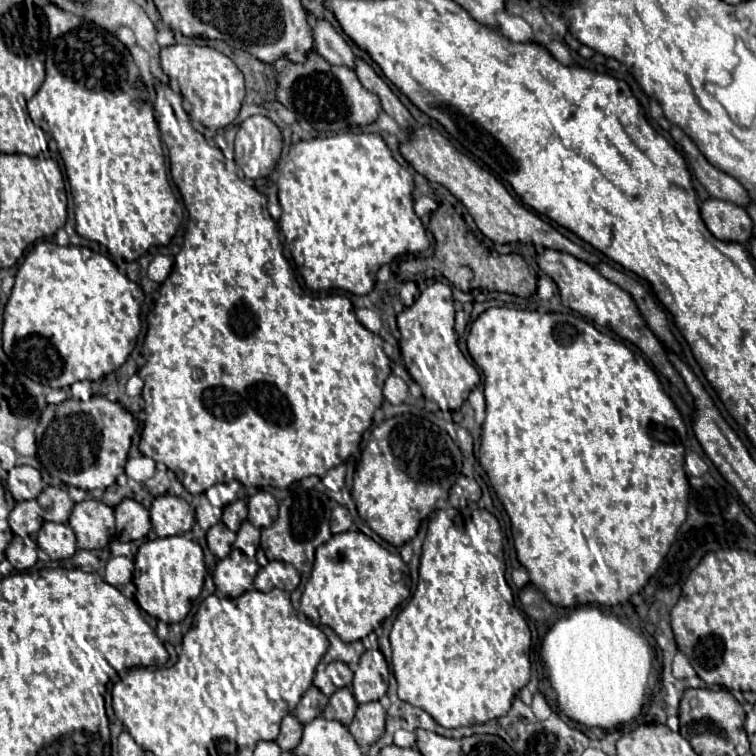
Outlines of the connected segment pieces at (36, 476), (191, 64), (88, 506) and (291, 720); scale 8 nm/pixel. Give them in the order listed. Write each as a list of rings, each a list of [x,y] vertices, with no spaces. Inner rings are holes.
[[[14,466],[8,472],[6,484],[8,484],[8,490],[16,502],[38,498],[38,494],[44,490],[40,472],[32,466]]]
[[[168,46],[160,52],[162,70],[178,84],[180,94],[190,106],[190,118],[210,130],[226,128],[240,112],[244,100],[244,76],[238,66],[222,52],[208,46]]]
[[[88,498],[74,504],[74,510],[70,514],[70,526],[76,532],[78,548],[104,548],[116,534],[114,510],[104,502]]]
[[[288,714],[282,720],[282,728],[280,728],[280,736],[276,738],[276,744],[282,750],[292,750],[300,744],[300,736],[302,736],[302,724],[292,714]]]

